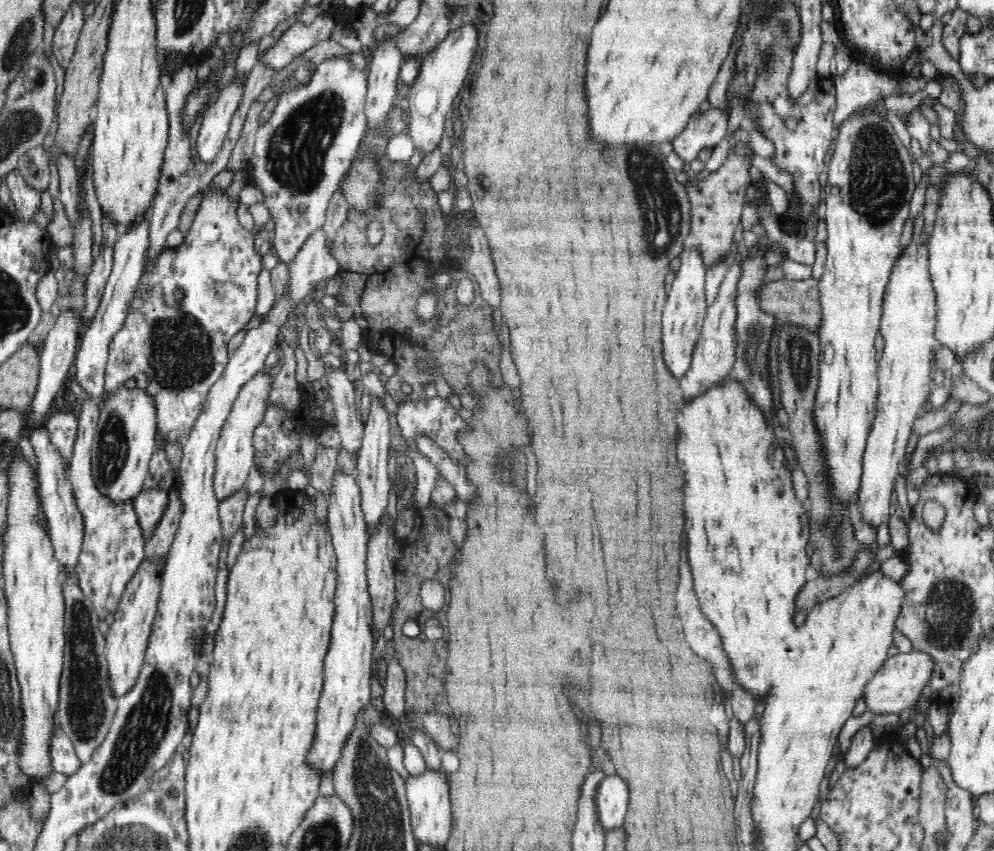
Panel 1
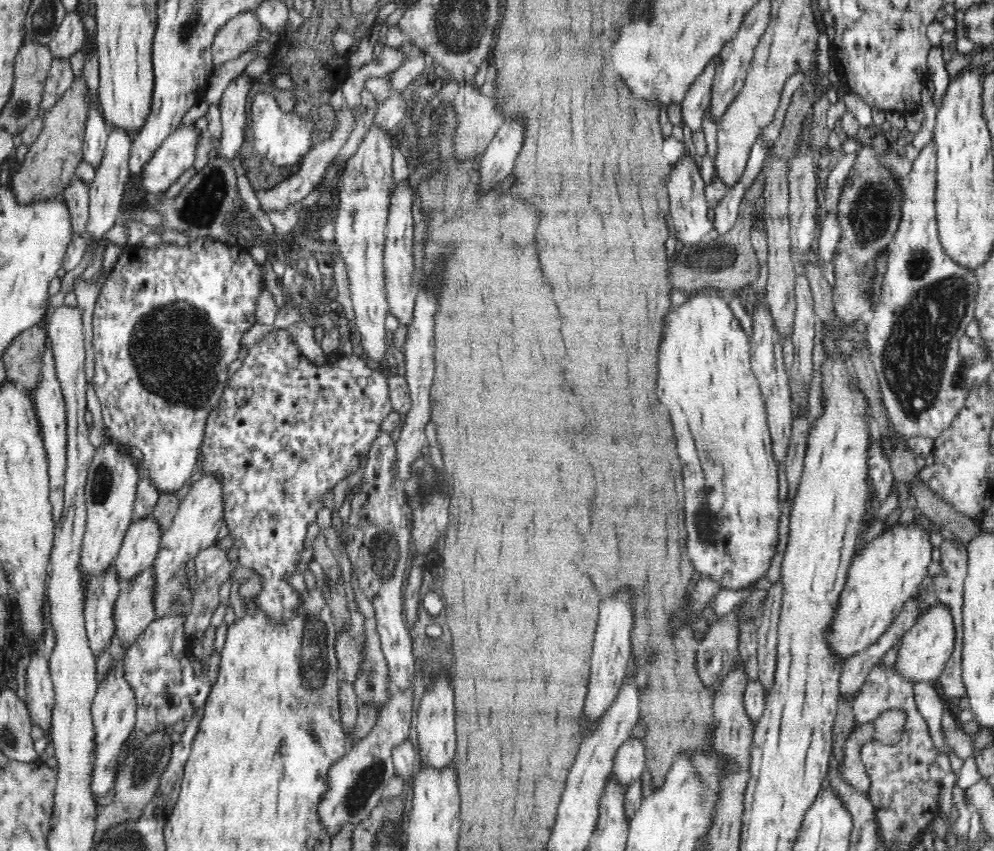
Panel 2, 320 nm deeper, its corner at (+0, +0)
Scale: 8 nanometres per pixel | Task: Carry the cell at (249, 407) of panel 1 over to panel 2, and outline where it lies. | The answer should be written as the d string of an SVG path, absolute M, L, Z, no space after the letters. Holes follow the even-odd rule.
M204 475L179 502L172 524L168 530L162 532L160 550L153 562L155 618L190 614L195 591L190 587L186 576L186 564L188 560L196 559L200 552L218 542L218 530L223 523L223 490L220 479L216 479L214 475Z

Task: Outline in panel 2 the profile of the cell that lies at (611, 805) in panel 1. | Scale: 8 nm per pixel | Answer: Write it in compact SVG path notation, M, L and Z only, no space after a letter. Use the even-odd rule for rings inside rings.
M628 737L626 742L619 746L612 764L611 776L627 790L627 786L641 778L645 771L646 751L644 742L636 737Z

